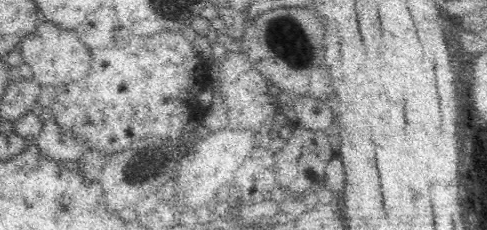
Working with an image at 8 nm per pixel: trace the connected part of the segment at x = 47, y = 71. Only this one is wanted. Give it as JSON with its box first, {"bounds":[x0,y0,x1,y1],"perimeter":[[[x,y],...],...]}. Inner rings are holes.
{"bounds":[21,24,93,90],"perimeter":[[[39,24],[33,30],[33,34],[29,34],[21,42],[21,56],[23,62],[30,66],[33,78],[47,90],[59,84],[77,82],[77,80],[85,78],[89,74],[89,68],[91,68],[91,62],[93,62],[91,51],[85,47],[79,36],[73,30],[65,32],[63,28],[59,28],[55,24]],[[51,38],[53,38],[53,42],[49,42]]]}

